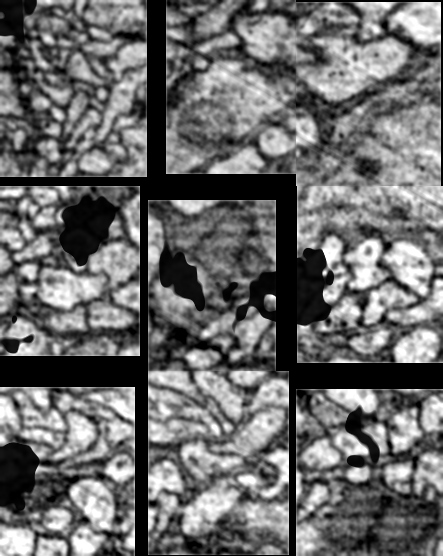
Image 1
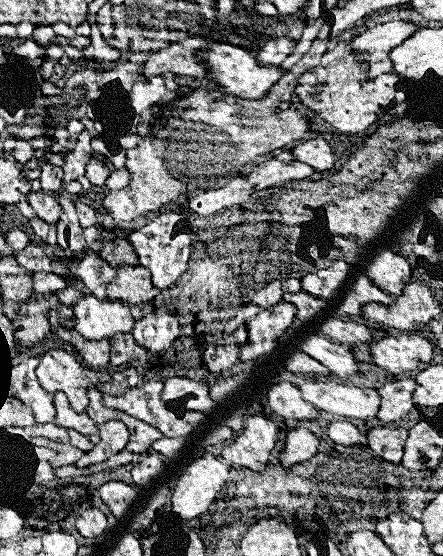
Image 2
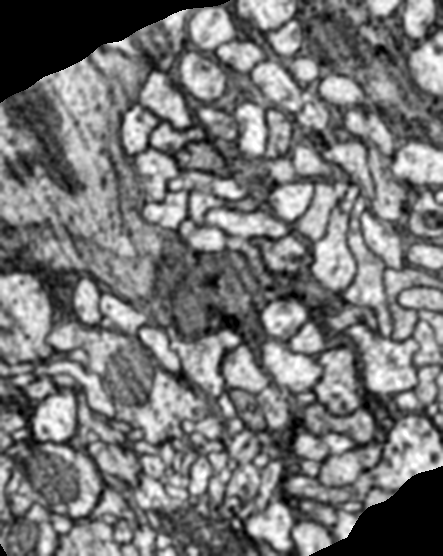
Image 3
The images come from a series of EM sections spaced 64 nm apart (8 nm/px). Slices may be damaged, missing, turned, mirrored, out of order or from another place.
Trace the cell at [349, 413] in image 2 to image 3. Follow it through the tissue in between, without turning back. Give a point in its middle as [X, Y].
[279, 85]

